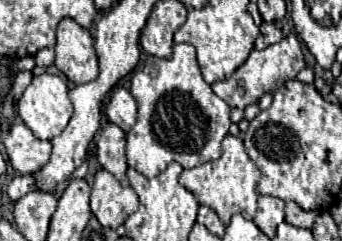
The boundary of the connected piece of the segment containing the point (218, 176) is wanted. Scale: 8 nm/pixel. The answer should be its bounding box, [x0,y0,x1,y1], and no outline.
[180,134,260,224]

